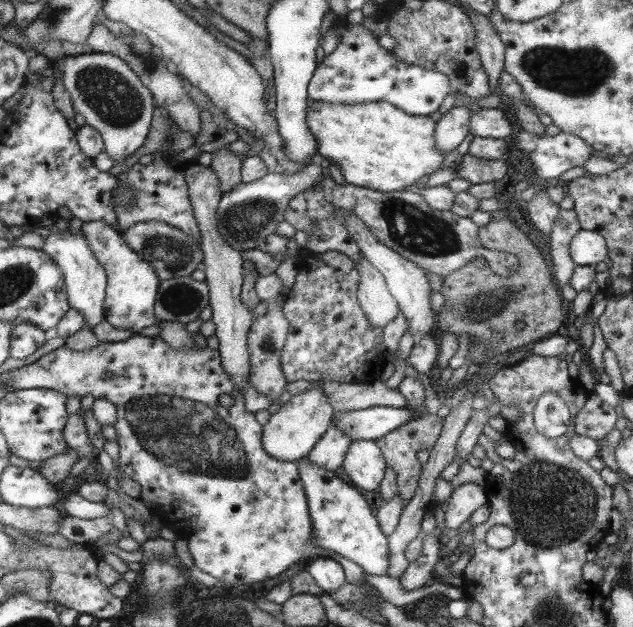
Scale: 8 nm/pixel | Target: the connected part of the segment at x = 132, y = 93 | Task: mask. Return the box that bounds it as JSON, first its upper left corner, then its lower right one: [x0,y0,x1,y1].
[53,53,154,163]

